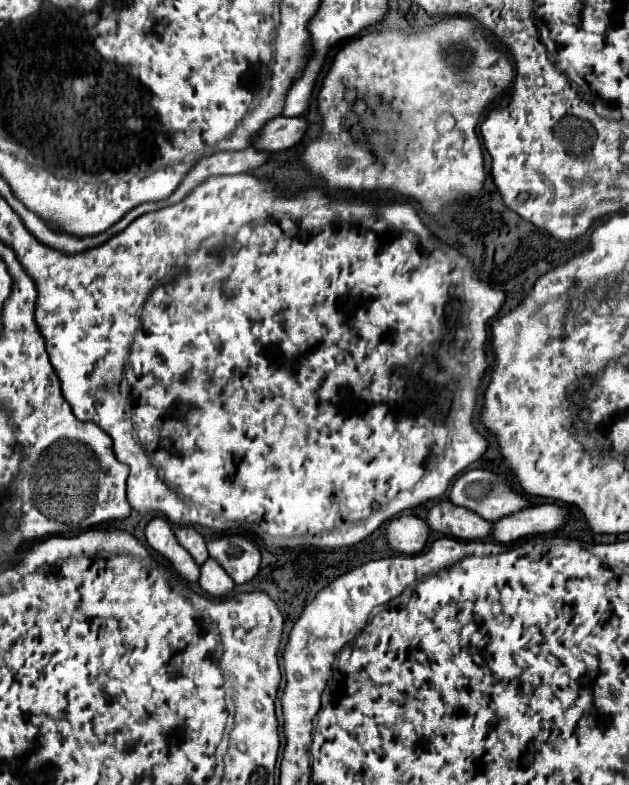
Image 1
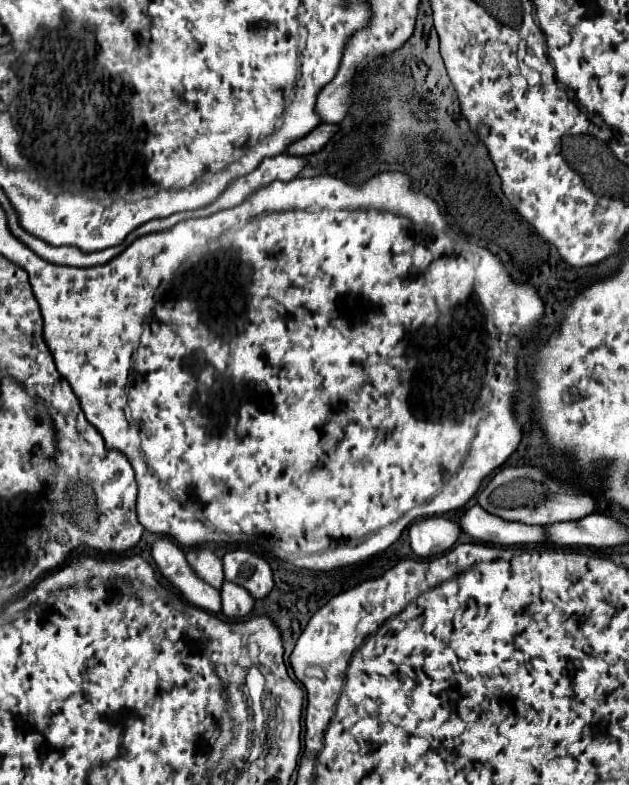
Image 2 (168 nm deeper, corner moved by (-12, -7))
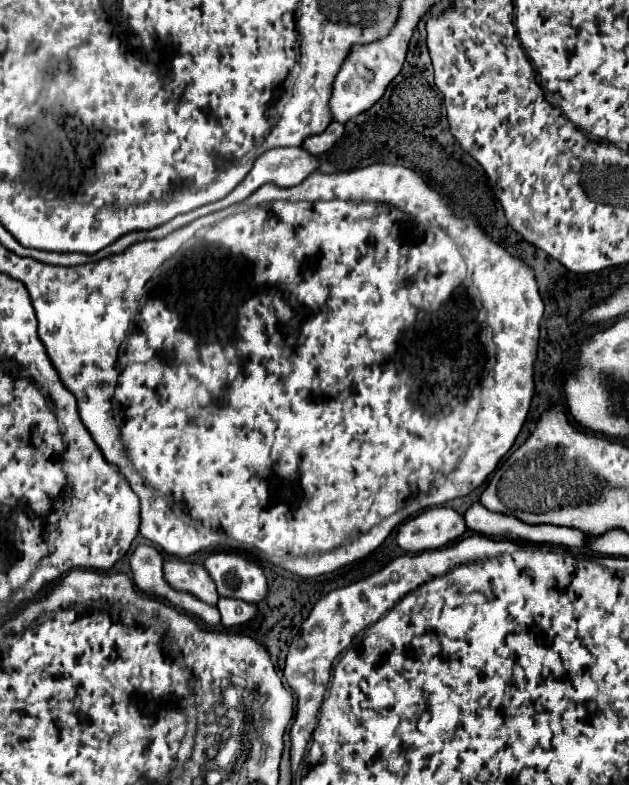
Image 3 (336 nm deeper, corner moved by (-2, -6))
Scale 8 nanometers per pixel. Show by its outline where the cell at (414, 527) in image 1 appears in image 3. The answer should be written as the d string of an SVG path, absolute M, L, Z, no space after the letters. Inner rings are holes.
M434 506L420 512L416 518L406 520L396 536L398 546L404 552L422 552L422 550L438 550L452 542L456 542L466 532L464 518L448 508Z

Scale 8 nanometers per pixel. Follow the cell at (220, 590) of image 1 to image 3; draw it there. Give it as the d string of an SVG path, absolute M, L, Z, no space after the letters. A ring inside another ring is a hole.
M218 600L218 610L222 614L222 626L232 628L246 624L258 616L258 608L254 604L242 604L240 600Z

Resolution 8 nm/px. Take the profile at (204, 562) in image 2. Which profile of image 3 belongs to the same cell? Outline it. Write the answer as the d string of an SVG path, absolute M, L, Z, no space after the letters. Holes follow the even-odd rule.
M166 560L164 578L174 590L188 592L210 606L216 606L216 602L218 602L218 592L214 588L208 572L200 564L192 564L192 562L184 562L184 560Z

